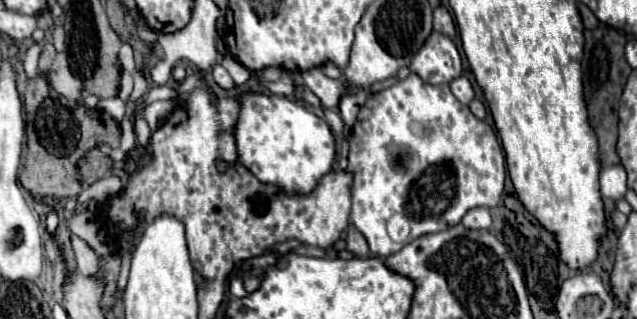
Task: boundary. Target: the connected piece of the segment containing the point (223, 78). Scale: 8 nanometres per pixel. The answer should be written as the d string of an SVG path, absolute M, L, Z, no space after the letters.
M213 67L213 79L215 79L215 83L219 83L219 87L223 87L223 89L227 89L227 91L235 87L231 75L229 75L223 67Z

